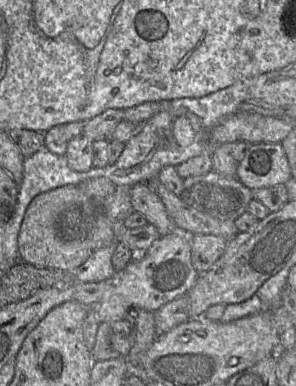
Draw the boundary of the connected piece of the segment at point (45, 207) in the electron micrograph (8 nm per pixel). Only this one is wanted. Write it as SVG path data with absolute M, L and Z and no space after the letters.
M64 185L38 194L28 205L18 236L20 260L38 267L74 272L82 265L92 251L82 239L65 239L59 232L62 213L70 206L81 202L82 192L77 185Z

